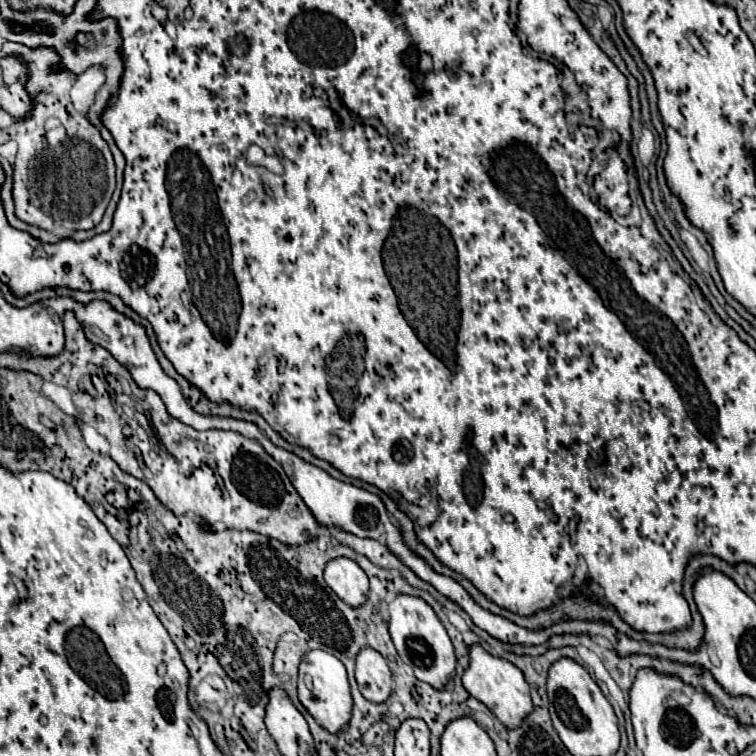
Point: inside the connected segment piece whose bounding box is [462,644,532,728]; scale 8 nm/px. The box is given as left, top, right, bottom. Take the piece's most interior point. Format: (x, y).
(496, 682)

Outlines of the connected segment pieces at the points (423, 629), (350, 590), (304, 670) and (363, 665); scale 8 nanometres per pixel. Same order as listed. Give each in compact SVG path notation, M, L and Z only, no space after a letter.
M398 594L390 604L388 604L388 630L392 636L392 642L402 658L406 662L418 680L432 684L434 688L444 688L448 680L454 676L456 668L456 656L454 656L454 646L450 642L450 636L442 622L438 620L436 612L432 606L428 606L426 600L420 596L408 596L408 594Z
M334 558L324 570L326 584L350 606L362 606L368 598L368 576L350 558Z
M310 650L298 666L298 698L322 728L332 734L340 732L352 714L352 696L344 664L324 650Z
M364 648L356 656L356 682L362 696L370 702L384 702L392 690L392 674L386 658L372 648Z

